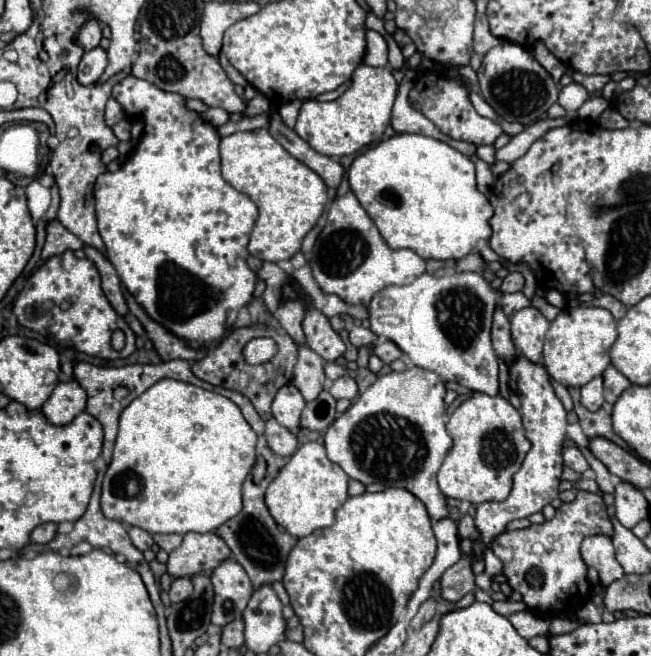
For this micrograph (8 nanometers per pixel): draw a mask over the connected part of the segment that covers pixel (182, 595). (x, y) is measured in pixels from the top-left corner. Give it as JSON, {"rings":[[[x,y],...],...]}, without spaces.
{"rings":[[[175,578],[169,590],[169,598],[171,602],[181,602],[191,596],[191,590],[193,590],[193,584],[189,578]]]}

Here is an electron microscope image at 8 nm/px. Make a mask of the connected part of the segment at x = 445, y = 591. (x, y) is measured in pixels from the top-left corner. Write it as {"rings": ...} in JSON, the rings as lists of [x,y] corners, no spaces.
{"rings":[[[463,556],[457,564],[445,570],[445,574],[441,576],[441,596],[443,598],[447,598],[449,602],[455,602],[463,598],[467,592],[473,592],[475,576],[469,566],[471,566],[469,556]]]}

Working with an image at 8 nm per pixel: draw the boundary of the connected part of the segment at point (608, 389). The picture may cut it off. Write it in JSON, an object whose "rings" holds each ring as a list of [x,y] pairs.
{"rings":[[[609,366],[603,372],[603,380],[605,380],[605,400],[609,404],[615,404],[617,398],[623,394],[623,390],[627,390],[627,386],[631,386],[631,382],[621,372],[617,372],[613,366]]]}

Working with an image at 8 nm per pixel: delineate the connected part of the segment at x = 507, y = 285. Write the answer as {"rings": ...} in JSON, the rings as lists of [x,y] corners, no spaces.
{"rings":[[[509,272],[505,278],[503,278],[503,284],[499,286],[499,290],[503,294],[509,294],[509,292],[519,292],[523,288],[523,276],[521,272]]]}

